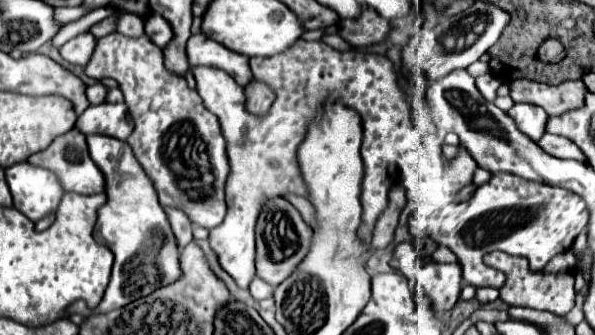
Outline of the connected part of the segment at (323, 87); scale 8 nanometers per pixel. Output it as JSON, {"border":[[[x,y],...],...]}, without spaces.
{"border":[[[298,40],[292,48],[286,52],[272,56],[272,58],[252,58],[252,72],[256,78],[262,78],[268,86],[276,88],[276,100],[266,116],[254,116],[246,110],[246,96],[244,90],[234,82],[232,76],[228,76],[224,70],[218,68],[206,68],[196,66],[192,68],[192,74],[196,78],[196,90],[202,96],[208,110],[212,110],[218,116],[218,122],[222,126],[222,134],[228,144],[228,158],[230,158],[230,174],[226,180],[226,204],[228,214],[224,222],[210,230],[210,246],[220,258],[220,266],[236,280],[240,288],[248,288],[252,278],[256,276],[254,270],[254,256],[256,256],[256,244],[254,244],[254,228],[256,220],[260,216],[260,208],[264,202],[272,198],[284,198],[286,194],[298,194],[308,196],[308,186],[304,184],[300,166],[298,166],[298,146],[306,138],[306,132],[310,130],[310,124],[314,124],[316,116],[324,106],[330,102],[342,104],[346,108],[352,108],[362,118],[364,128],[364,140],[360,148],[360,156],[364,162],[364,180],[362,180],[362,224],[358,228],[358,236],[364,244],[372,244],[372,234],[376,228],[378,218],[384,214],[388,206],[388,194],[390,194],[390,180],[388,172],[396,164],[396,160],[410,150],[410,142],[414,136],[412,122],[410,122],[410,96],[402,90],[398,84],[398,74],[394,64],[380,54],[372,52],[340,52],[324,42],[306,42]]]}

